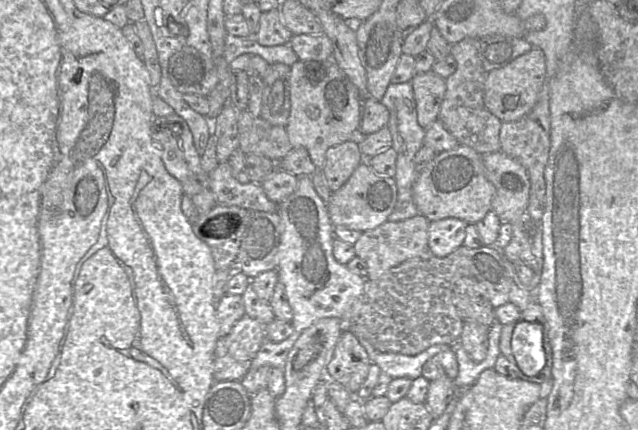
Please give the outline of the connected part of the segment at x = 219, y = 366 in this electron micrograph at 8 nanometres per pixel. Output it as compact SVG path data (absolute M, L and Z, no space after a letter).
M220 336L216 343L214 360L215 382L240 381L249 371L252 361L237 361L228 351L228 338Z

